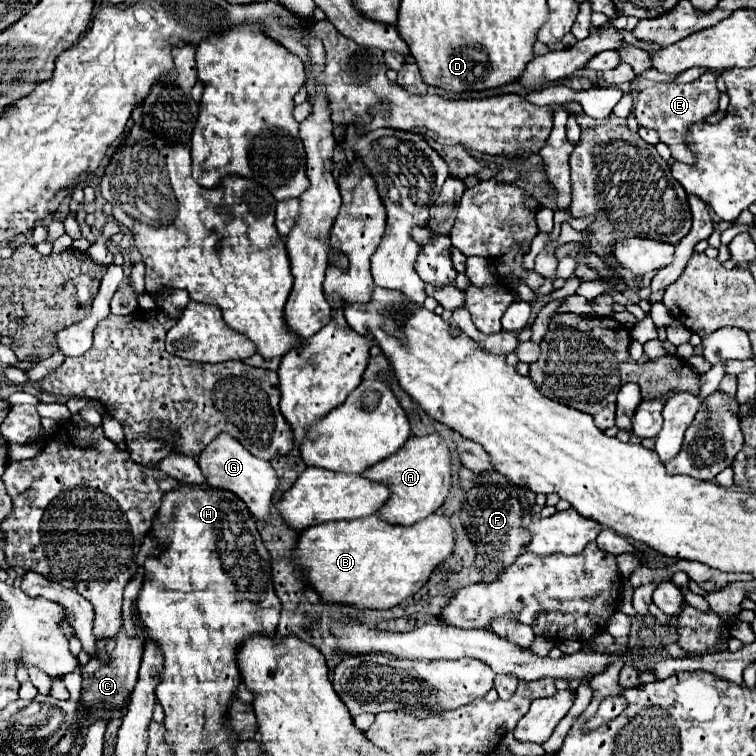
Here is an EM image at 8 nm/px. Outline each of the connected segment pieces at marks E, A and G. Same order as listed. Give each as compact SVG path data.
M708 70L694 82L688 82L688 84L656 84L656 86L640 90L636 96L636 106L634 106L636 122L640 126L656 130L660 134L660 140L670 146L672 158L678 162L684 162L684 164L696 162L696 154L688 148L688 144L684 140L686 140L688 128L692 124L706 122L706 118L718 110L720 92L716 88L716 78L718 78L718 74Z
M434 432L428 436L412 436L394 456L374 464L364 472L370 480L378 480L390 486L392 494L388 502L378 510L378 516L384 516L390 524L414 524L434 514L446 500L452 484L452 450L448 448L442 434Z
M228 434L216 436L200 454L198 460L200 470L204 472L206 482L212 488L224 488L224 490L232 490L236 496L240 496L248 510L252 512L252 516L260 522L266 522L270 518L270 506L272 506L272 498L274 492L278 490L278 476L274 472L274 468L270 466L270 462L260 460L256 456L252 456L238 440L234 440Z

